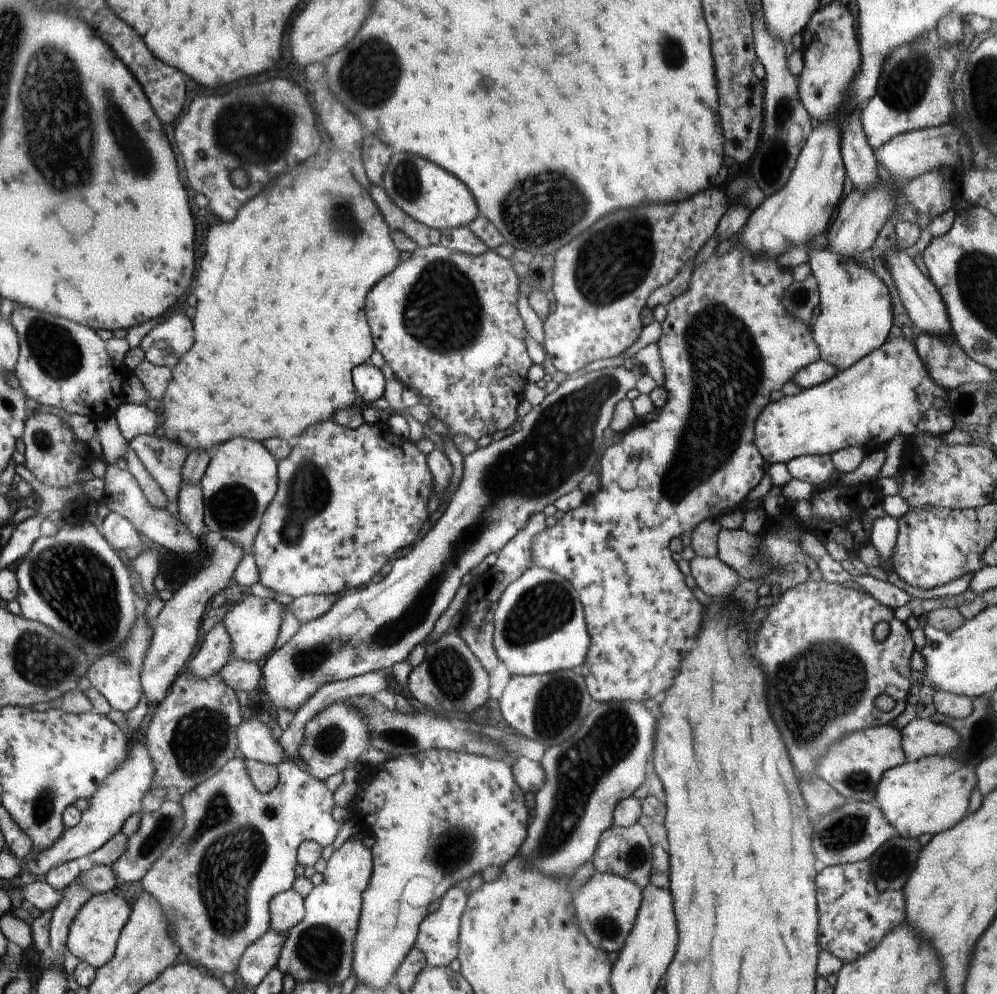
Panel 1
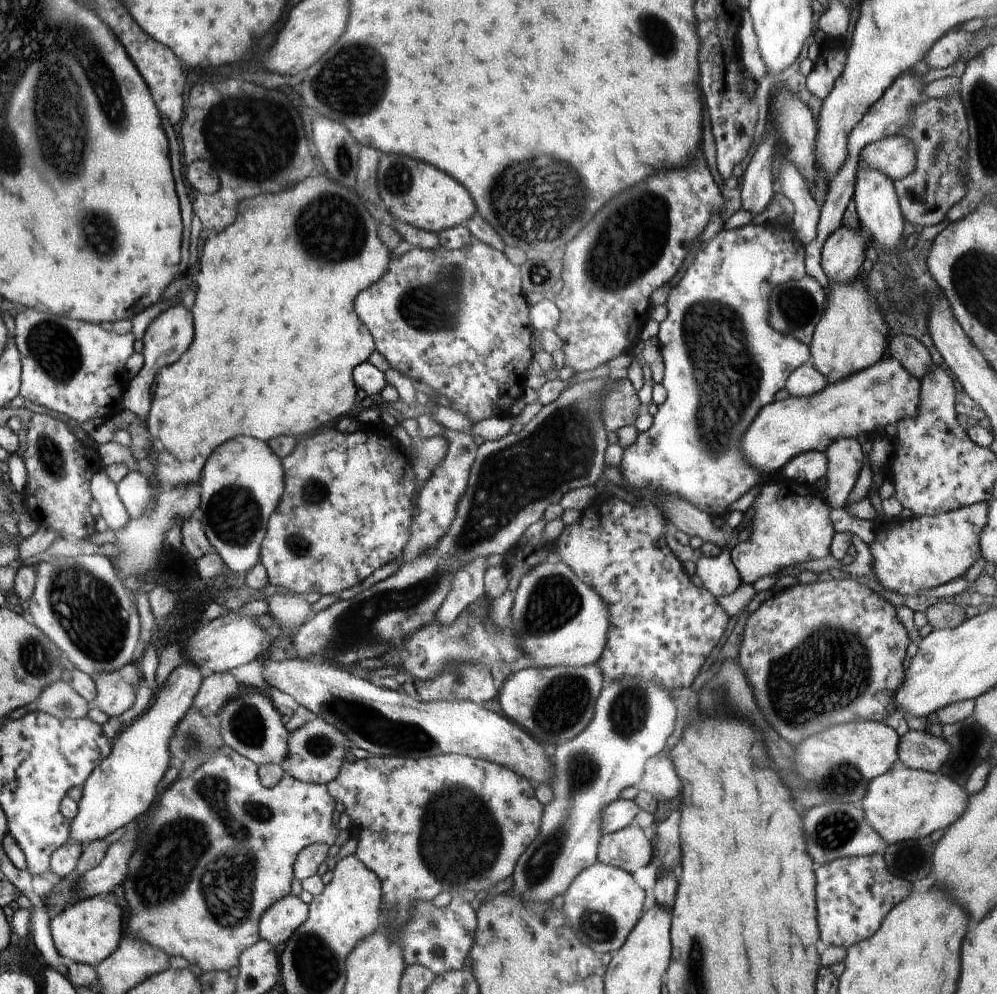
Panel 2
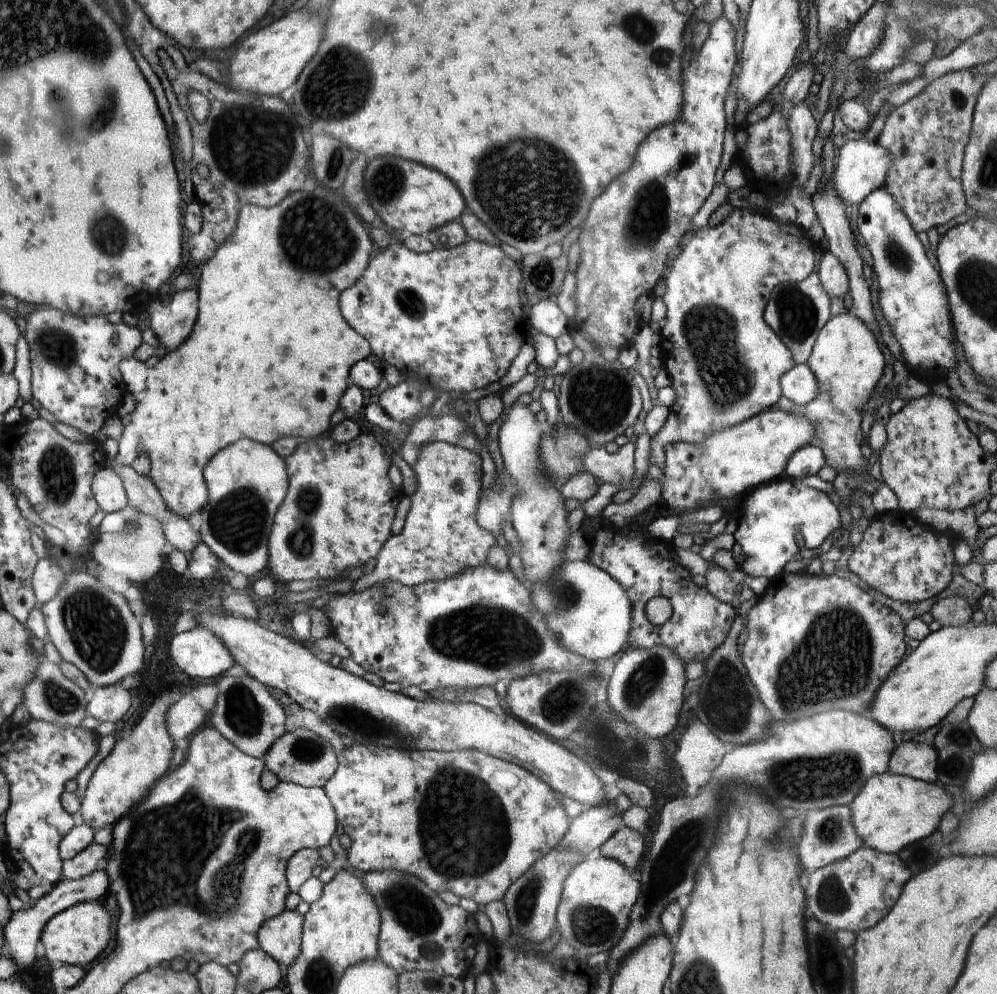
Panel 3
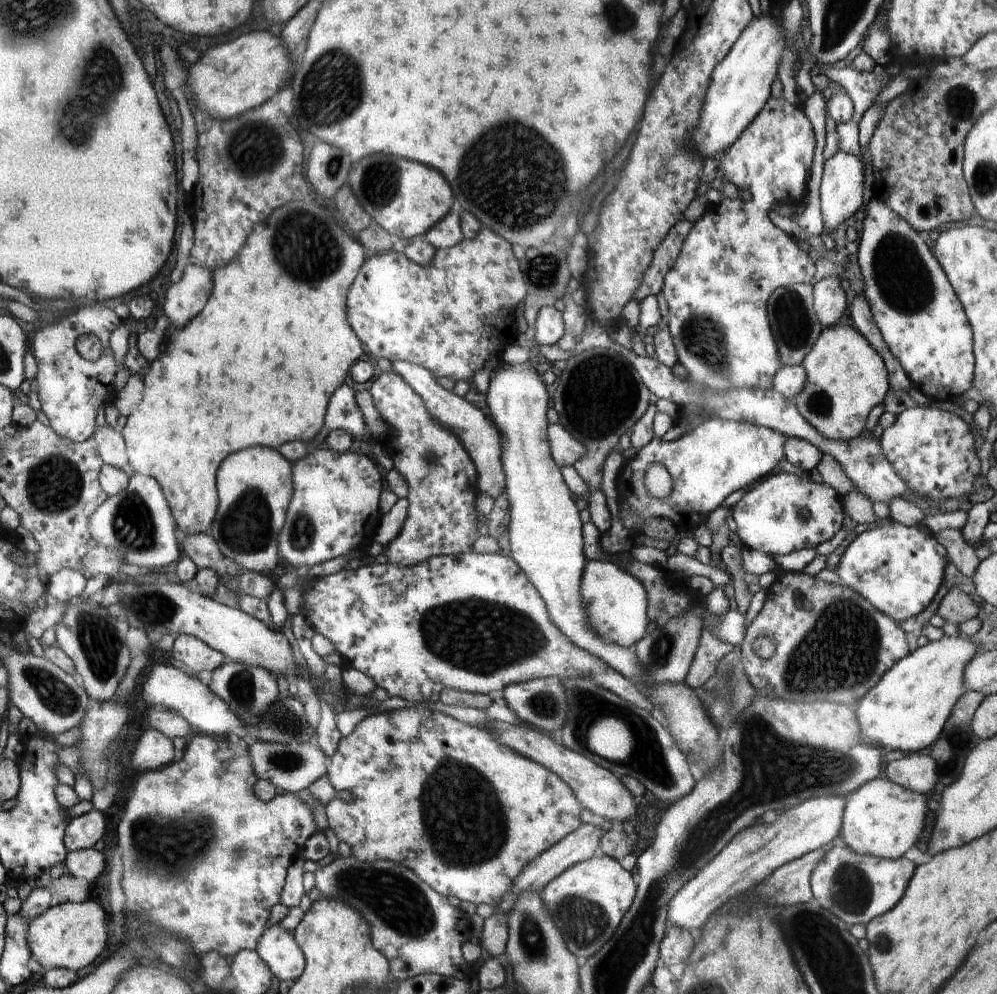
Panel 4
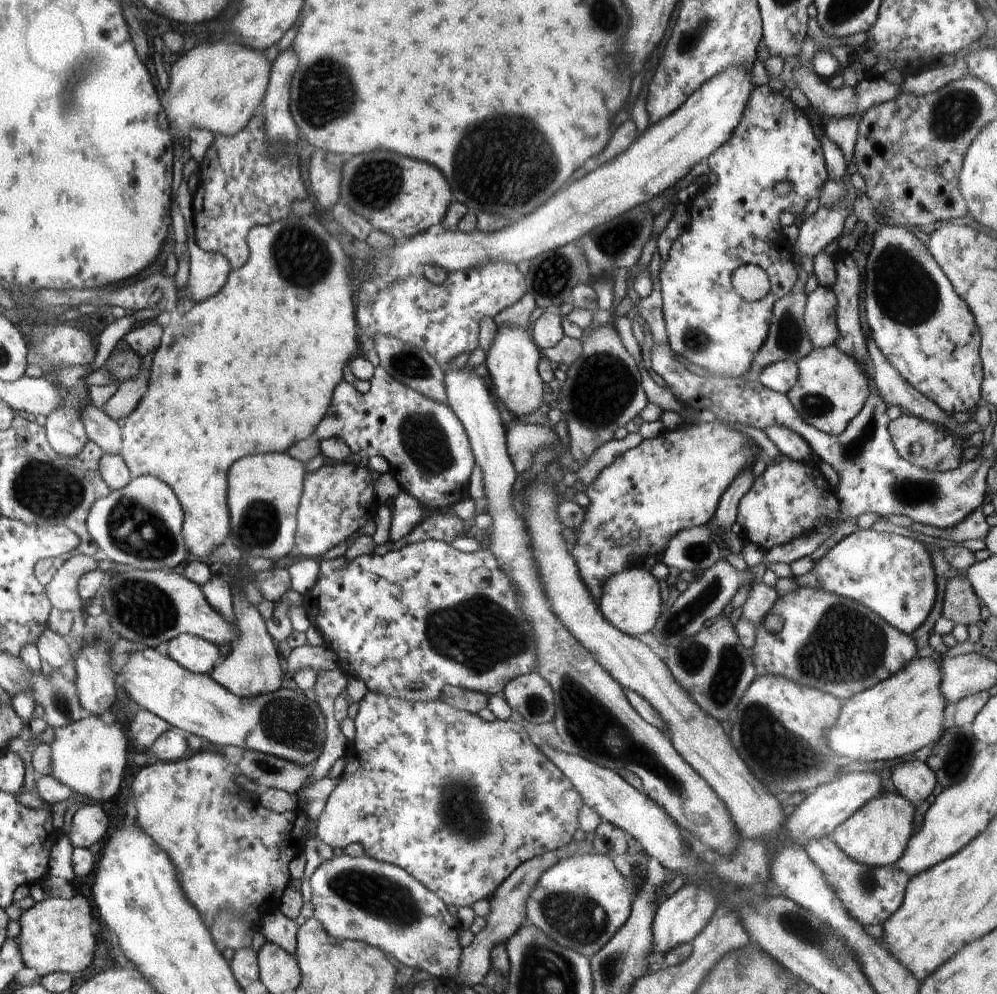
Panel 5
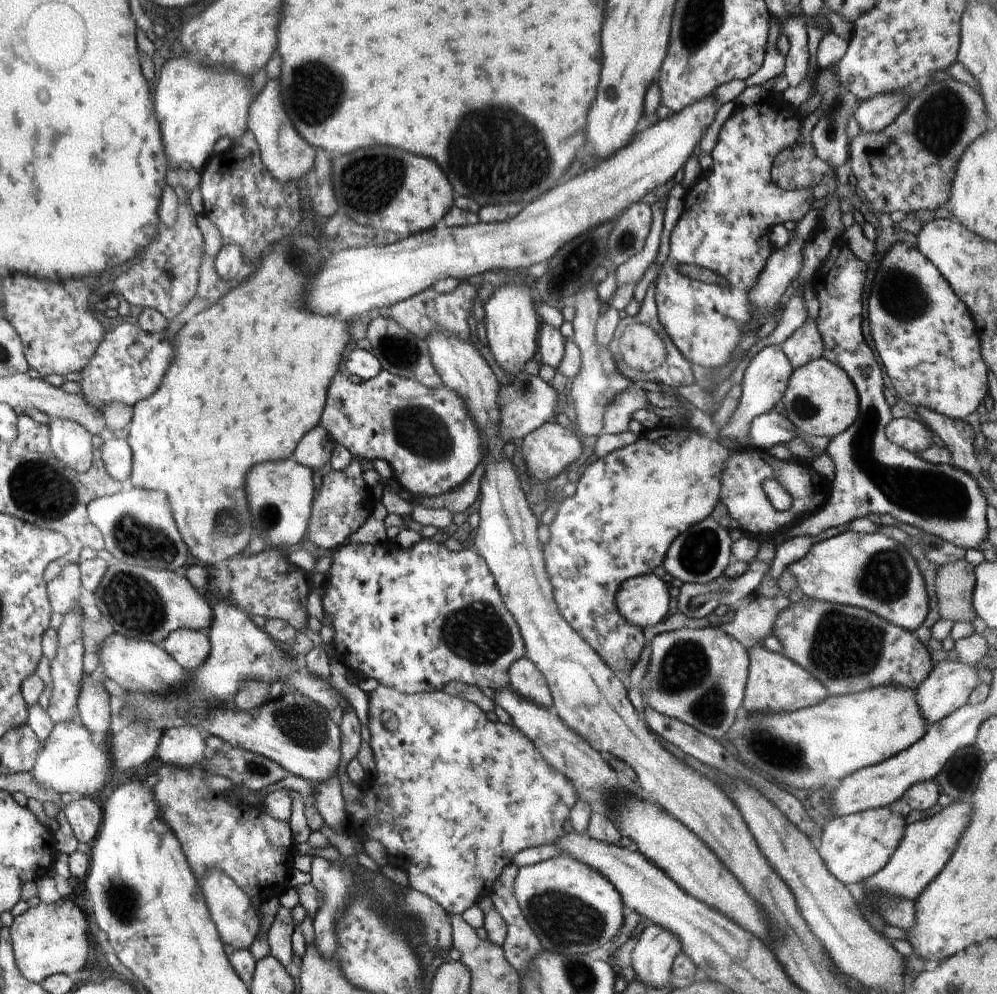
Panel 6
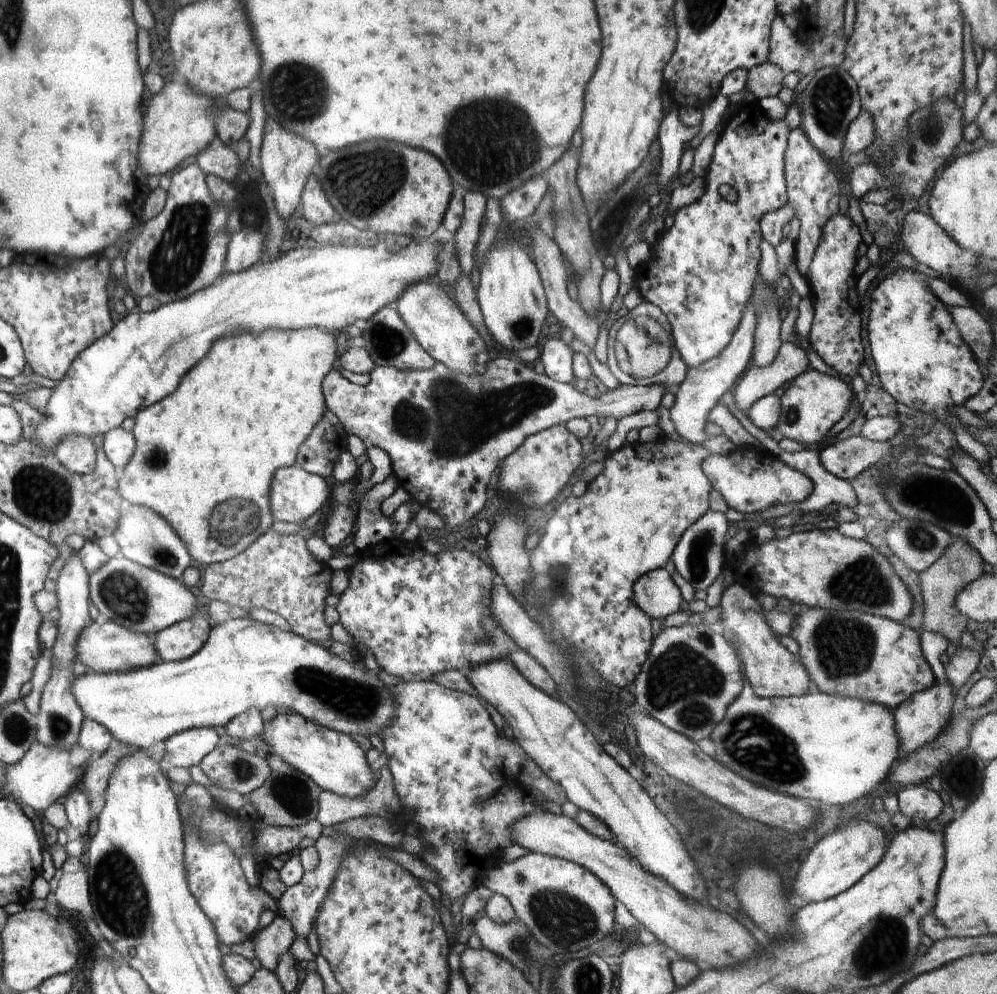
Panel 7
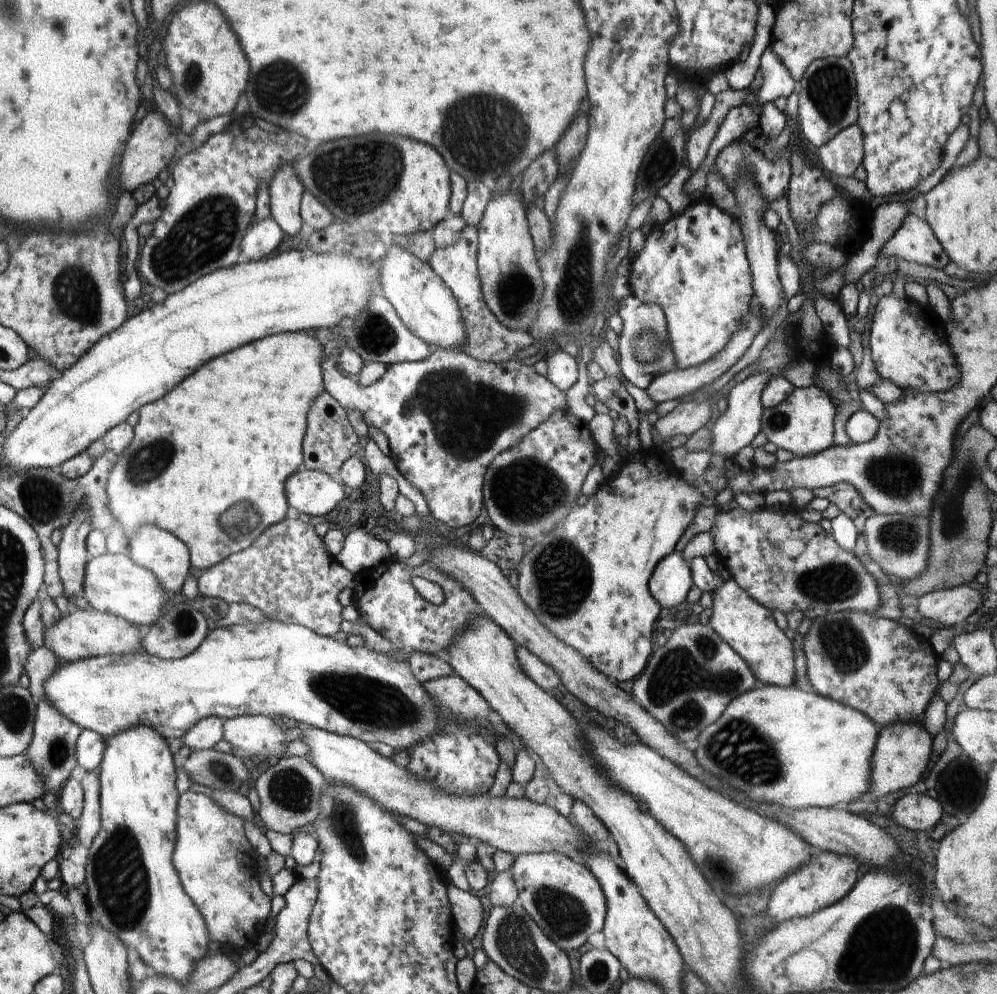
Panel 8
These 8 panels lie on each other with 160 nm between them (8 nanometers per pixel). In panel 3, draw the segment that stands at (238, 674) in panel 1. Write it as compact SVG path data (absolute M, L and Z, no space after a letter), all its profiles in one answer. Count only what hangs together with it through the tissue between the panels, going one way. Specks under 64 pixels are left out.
M188 692L170 707L166 715L170 736L177 738L192 737L208 722L207 712L196 702L194 695Z

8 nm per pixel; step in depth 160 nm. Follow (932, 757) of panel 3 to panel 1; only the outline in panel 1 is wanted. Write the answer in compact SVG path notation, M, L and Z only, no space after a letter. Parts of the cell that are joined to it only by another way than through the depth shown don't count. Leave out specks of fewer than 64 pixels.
M916 717L903 730L902 742L908 761L932 755L948 755L960 744L960 737L951 726Z

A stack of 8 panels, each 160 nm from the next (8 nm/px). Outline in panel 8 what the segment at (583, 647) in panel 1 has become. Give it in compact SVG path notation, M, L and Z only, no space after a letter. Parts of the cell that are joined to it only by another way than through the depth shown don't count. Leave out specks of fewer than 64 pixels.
M675 550L658 562L648 581L652 598L656 599L666 613L686 600L692 585L689 562L683 560L682 552Z

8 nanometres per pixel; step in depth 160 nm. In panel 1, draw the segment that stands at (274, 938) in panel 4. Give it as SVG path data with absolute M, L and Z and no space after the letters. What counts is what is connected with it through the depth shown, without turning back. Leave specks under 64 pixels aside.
M293 888L272 897L269 902L271 928L286 936L305 915L303 896Z

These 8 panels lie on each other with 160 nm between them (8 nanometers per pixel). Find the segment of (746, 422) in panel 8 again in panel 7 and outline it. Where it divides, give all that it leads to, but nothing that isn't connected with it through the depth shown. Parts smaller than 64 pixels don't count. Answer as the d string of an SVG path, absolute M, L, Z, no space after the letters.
M792 342L782 343L774 362L770 366L762 367L761 369L748 368L742 375L742 378L738 380L738 386L736 386L736 391L733 394L738 408L748 416L748 409L758 399L772 393L779 394L787 384L793 381L799 374L806 371L808 366L807 352L802 346L798 346Z

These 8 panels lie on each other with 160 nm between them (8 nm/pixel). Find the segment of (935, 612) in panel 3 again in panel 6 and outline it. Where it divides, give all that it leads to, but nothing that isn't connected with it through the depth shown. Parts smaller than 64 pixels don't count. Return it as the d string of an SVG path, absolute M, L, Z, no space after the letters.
M964 559L937 568L935 589L942 619L972 623L978 617L973 607L974 569Z

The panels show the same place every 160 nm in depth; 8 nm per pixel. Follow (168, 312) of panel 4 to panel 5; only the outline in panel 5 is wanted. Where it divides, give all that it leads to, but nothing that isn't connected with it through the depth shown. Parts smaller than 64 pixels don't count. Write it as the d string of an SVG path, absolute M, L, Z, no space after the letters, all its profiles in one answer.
M191 158L187 163L184 164L182 182L179 187L176 199L176 203L179 206L180 212L182 213L186 221L186 242L188 251L190 252L190 260L188 260L188 262L190 262L190 264L188 264L188 266L190 266L190 268L188 268L188 281L185 284L185 287L182 288L182 294L184 299L186 300L187 306L192 305L194 303L201 303L207 298L212 298L212 296L214 296L224 286L224 284L226 284L228 275L231 271L231 266L229 265L228 260L226 260L226 258L224 258L222 254L204 252L195 242L195 227L192 207L193 198L191 197L191 194L188 191L188 181L190 176L196 171L196 169L197 164Z

